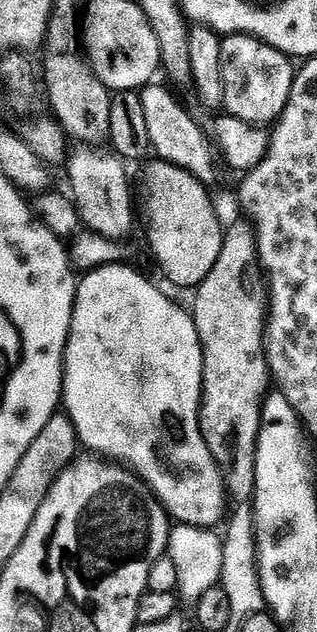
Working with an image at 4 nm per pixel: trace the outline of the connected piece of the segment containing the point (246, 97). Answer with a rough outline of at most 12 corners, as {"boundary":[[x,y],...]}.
{"boundary":[[252,35],[221,42],[226,114],[274,124],[296,68]]}

